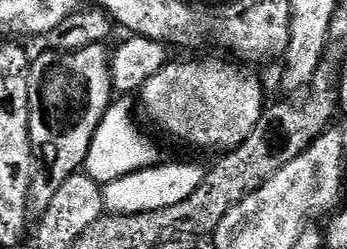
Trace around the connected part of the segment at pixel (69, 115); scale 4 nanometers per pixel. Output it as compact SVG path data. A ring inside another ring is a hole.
M106 45L71 53L45 52L35 56L30 67L30 143L41 164L46 164L32 186L32 205L38 211L52 203L52 195L60 191L64 179L85 166L96 127L100 127L112 103L110 93L115 92L110 78L112 53Z

